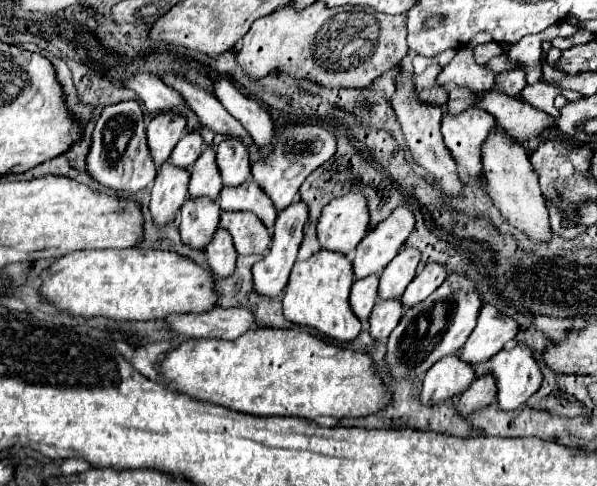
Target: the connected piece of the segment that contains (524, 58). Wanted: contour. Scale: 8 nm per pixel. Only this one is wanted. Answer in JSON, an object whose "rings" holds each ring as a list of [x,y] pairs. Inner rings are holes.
{"rings":[[[569,23],[553,25],[553,27],[549,27],[549,29],[545,29],[541,33],[523,37],[515,45],[511,45],[507,57],[509,57],[511,63],[515,63],[519,69],[525,71],[527,83],[537,83],[539,77],[541,77],[541,61],[539,61],[539,55],[541,55],[543,41],[551,41],[553,37],[569,37],[575,31],[579,31],[579,27],[573,27]]]}

